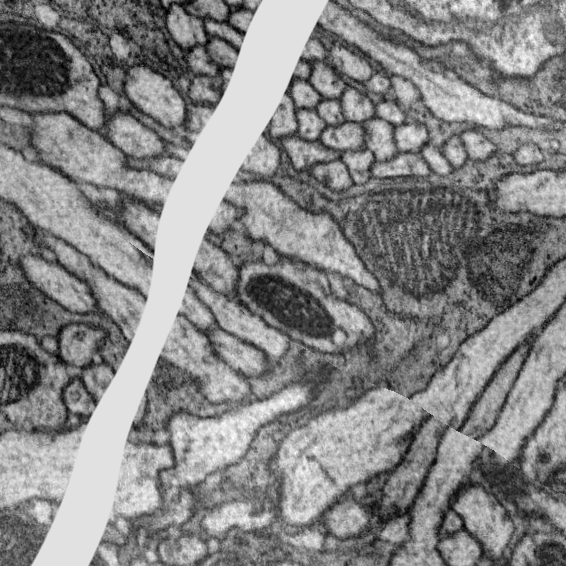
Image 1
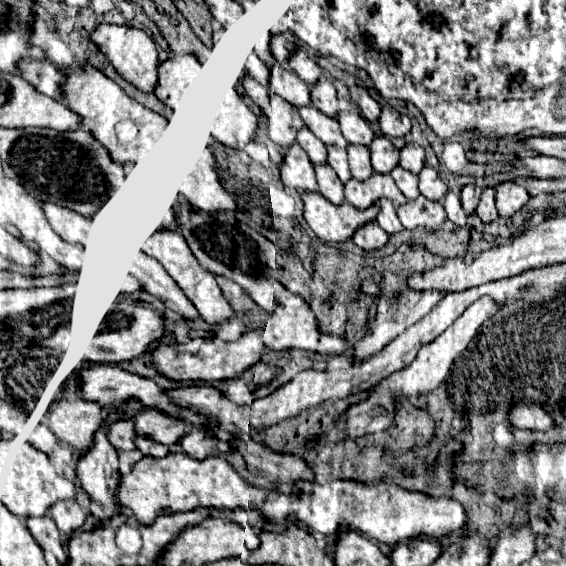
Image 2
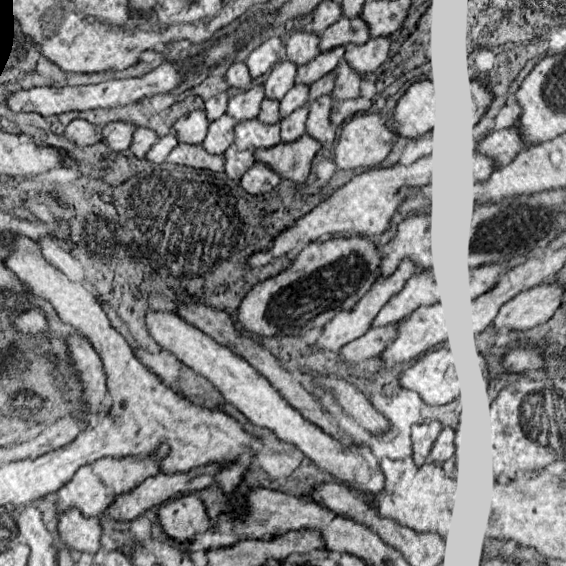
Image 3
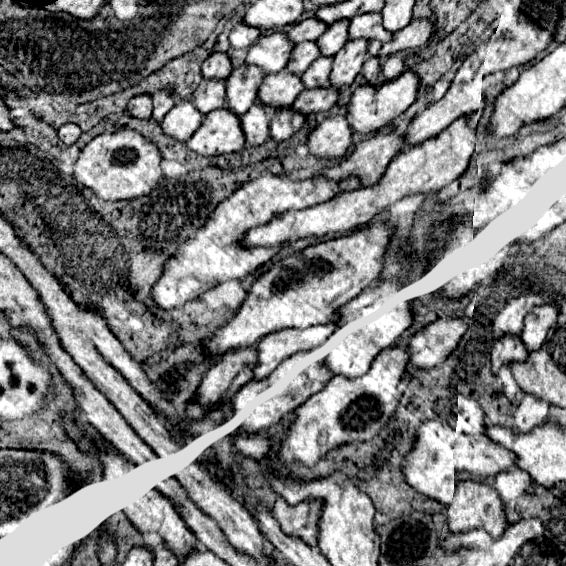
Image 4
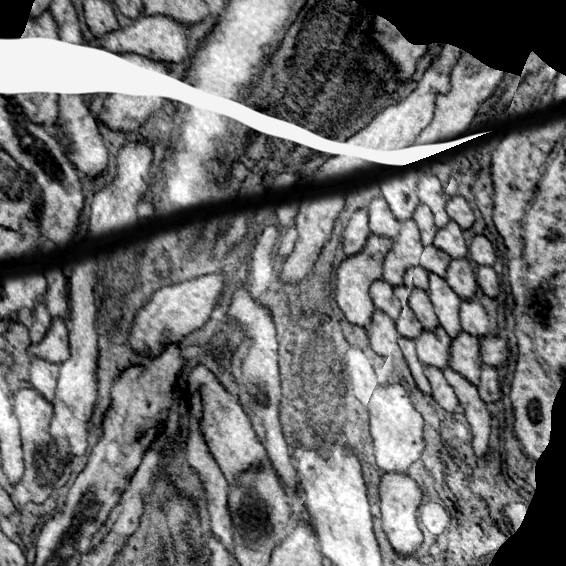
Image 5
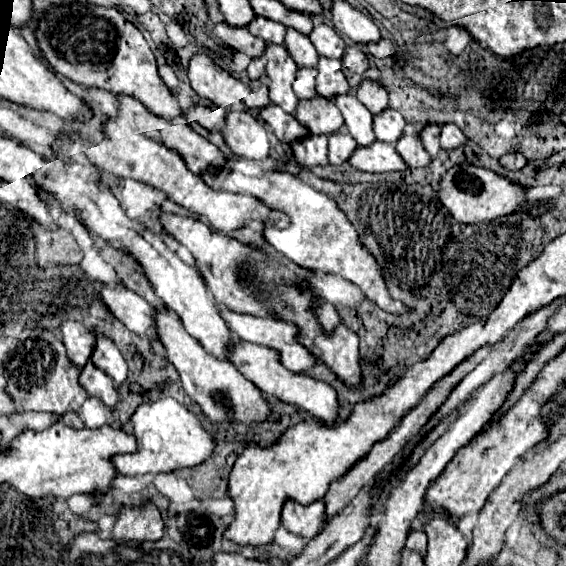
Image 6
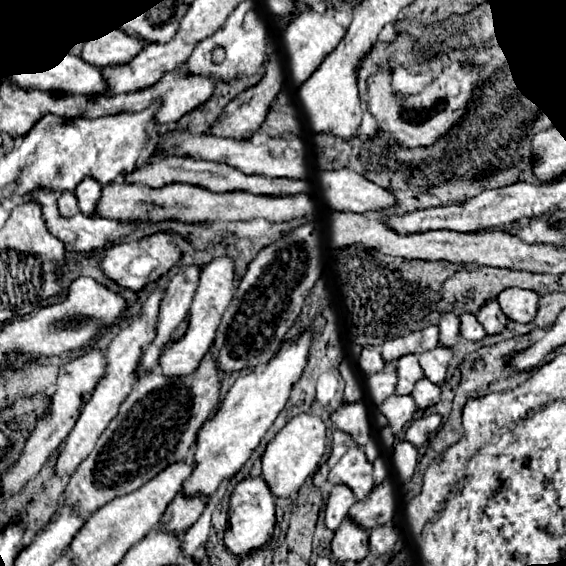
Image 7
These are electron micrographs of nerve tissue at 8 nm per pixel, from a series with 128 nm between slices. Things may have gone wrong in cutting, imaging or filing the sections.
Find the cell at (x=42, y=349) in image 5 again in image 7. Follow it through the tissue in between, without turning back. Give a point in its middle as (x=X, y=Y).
(x=172, y=202)

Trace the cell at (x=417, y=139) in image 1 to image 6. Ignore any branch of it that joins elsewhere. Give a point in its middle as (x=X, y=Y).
(x=386, y=126)

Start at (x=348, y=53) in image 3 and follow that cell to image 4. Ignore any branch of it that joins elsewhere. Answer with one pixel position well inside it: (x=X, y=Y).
(x=401, y=3)

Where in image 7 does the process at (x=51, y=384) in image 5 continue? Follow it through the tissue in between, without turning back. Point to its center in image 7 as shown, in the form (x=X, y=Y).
(x=67, y=205)

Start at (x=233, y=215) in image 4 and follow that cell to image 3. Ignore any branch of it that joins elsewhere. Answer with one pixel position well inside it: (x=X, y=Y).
(x=364, y=207)

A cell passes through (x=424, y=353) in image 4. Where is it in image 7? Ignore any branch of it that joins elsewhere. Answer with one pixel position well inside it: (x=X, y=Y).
(x=76, y=379)

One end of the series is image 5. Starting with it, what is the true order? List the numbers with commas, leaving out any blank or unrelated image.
5, 2, 7, 3, 1, 6, 4

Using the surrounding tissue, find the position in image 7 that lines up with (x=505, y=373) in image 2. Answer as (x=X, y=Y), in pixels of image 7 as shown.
(x=424, y=143)

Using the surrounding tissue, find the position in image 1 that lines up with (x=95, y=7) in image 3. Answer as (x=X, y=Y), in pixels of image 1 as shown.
(x=523, y=34)

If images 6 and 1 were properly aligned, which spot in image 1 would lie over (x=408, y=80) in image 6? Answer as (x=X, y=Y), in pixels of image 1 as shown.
(x=419, y=81)

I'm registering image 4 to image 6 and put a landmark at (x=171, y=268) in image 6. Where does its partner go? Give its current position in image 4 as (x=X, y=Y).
(x=415, y=271)

